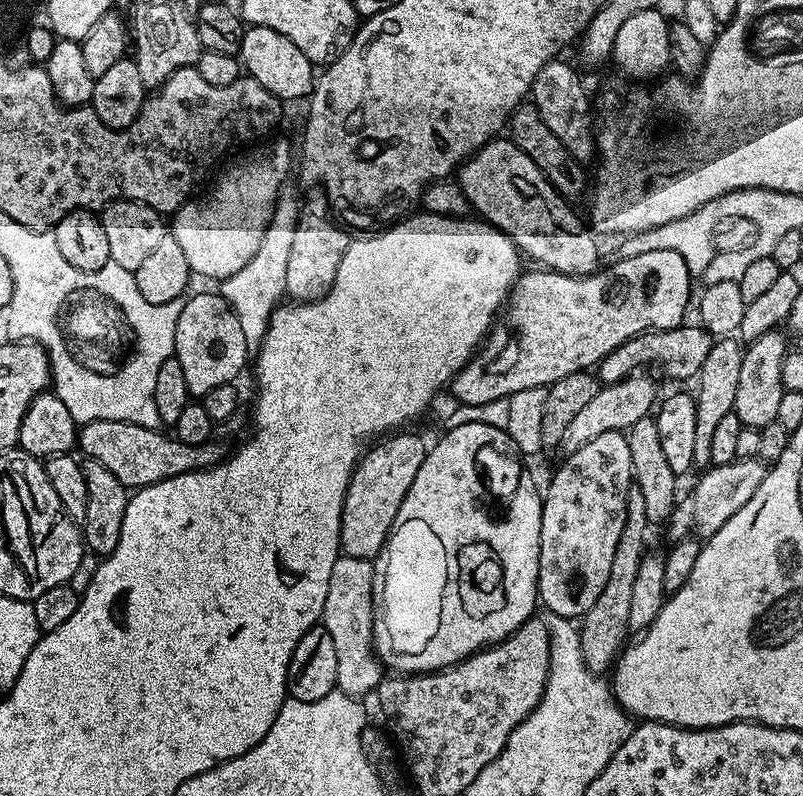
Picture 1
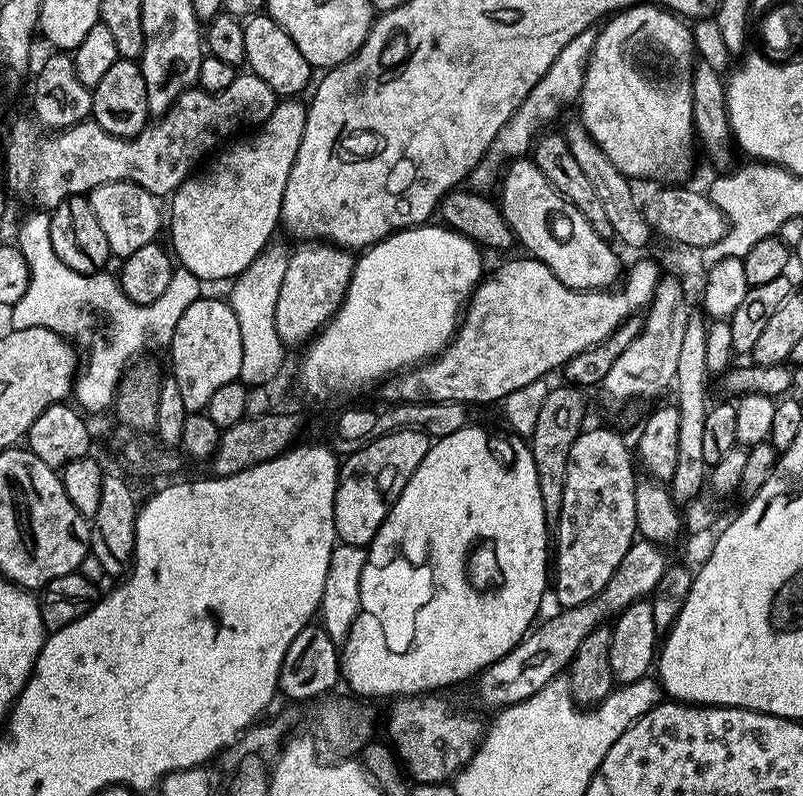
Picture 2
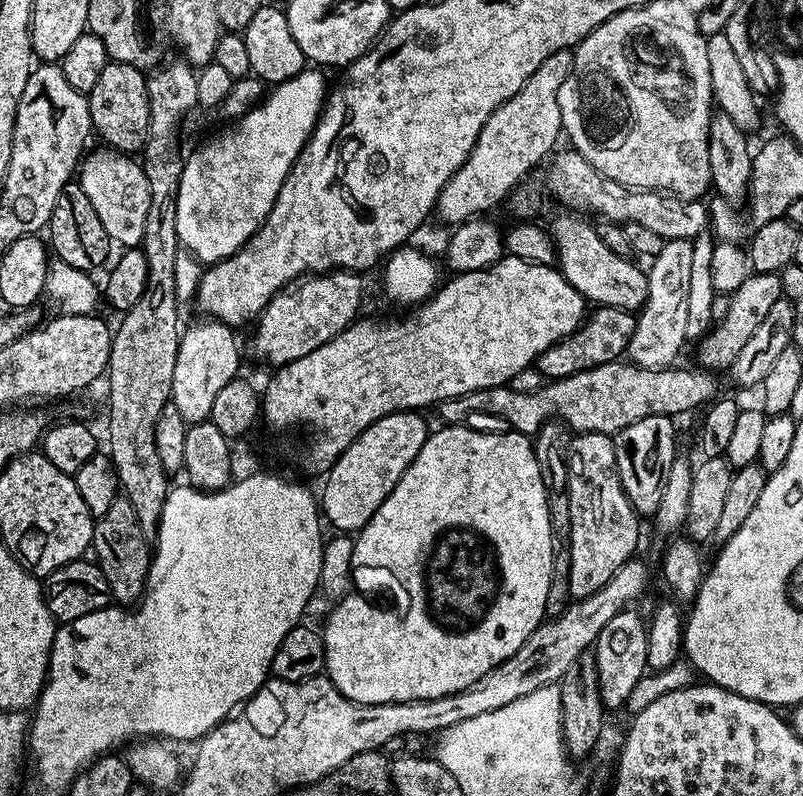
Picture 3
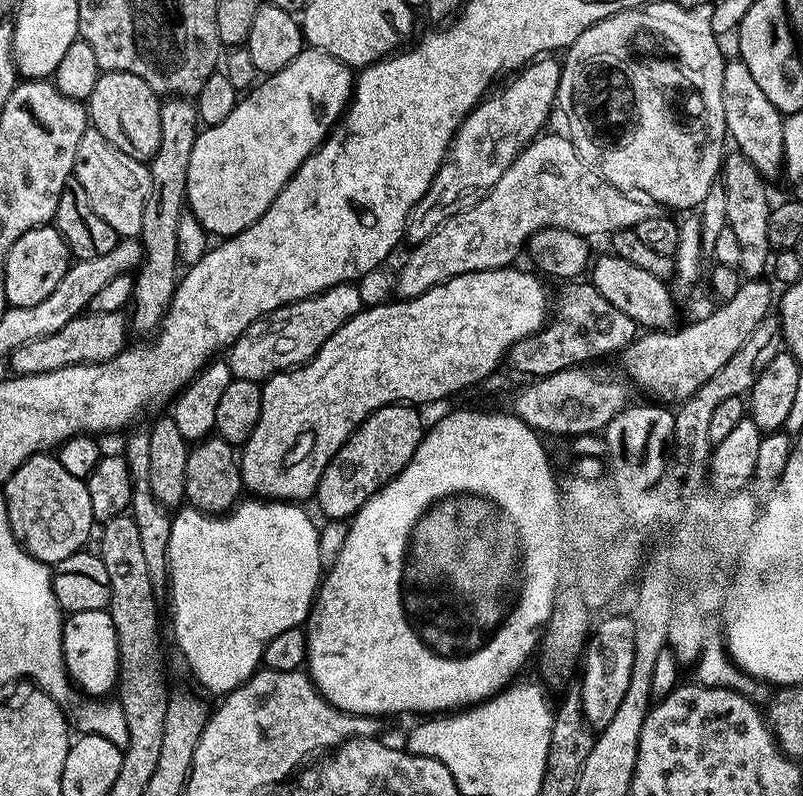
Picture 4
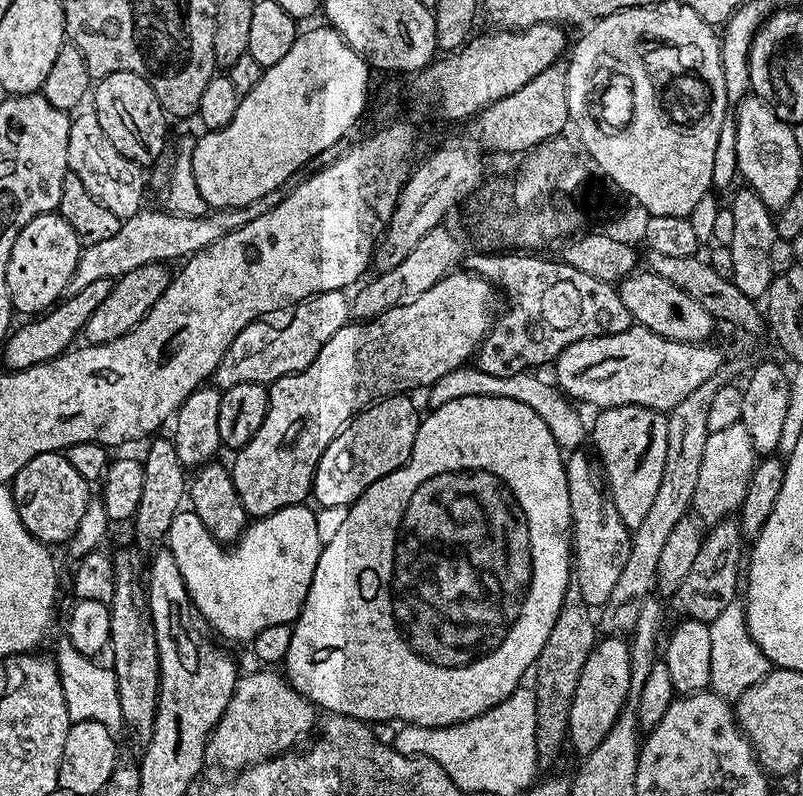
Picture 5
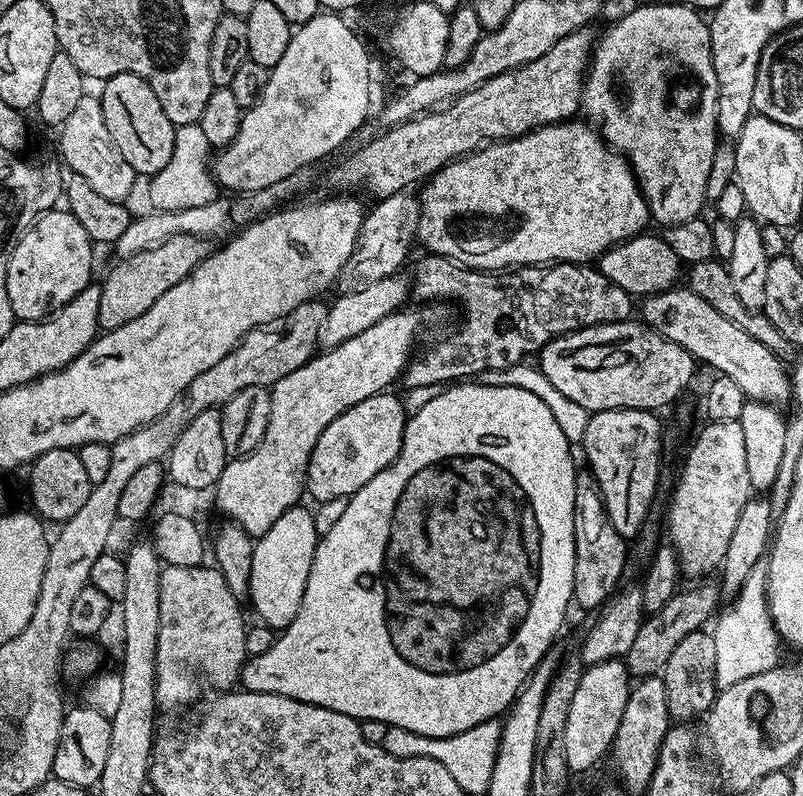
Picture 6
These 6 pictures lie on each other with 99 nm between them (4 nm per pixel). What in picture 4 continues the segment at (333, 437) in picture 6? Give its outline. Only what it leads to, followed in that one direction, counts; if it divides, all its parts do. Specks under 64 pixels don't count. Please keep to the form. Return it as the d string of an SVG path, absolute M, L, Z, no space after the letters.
M405 402L403 404L387 404L385 408L378 409L358 425L356 431L348 437L345 444L340 447L338 454L326 466L322 478L316 487L314 497L315 503L320 503L320 508L325 512L328 520L347 521L355 516L356 511L370 499L379 488L389 484L403 468L410 462L414 450L418 450L420 439L425 434L426 423L419 416L417 409L413 405Z

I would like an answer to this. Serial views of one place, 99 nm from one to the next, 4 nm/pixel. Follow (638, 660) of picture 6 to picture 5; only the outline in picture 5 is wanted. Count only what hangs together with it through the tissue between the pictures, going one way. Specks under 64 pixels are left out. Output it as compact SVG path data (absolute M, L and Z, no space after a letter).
M729 518L713 525L698 550L698 559L694 562L690 575L670 598L670 604L685 619L712 623L737 599L736 590L739 580L740 583L742 580L742 561L745 556L746 538L740 533L740 525L735 519Z

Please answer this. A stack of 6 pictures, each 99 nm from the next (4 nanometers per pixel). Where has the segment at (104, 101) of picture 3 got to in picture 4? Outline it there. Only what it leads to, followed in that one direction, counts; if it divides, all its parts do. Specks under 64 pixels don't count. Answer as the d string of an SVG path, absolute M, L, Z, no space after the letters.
M101 72L86 107L91 127L99 130L102 138L118 146L122 154L130 154L130 158L148 162L158 150L158 142L162 138L161 103L158 93L142 82L142 78L129 72Z

